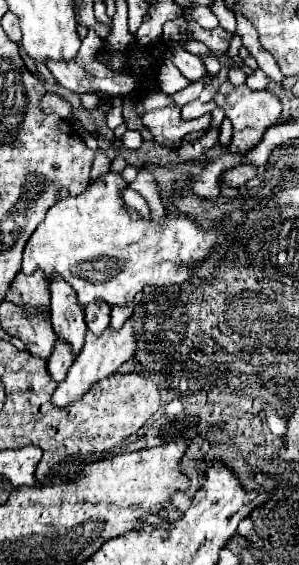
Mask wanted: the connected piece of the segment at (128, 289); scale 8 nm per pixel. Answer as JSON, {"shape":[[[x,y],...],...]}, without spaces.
{"shape":[[[108,172],[80,196],[60,198],[28,238],[20,270],[30,276],[40,268],[46,280],[60,276],[74,288],[80,306],[94,300],[108,302],[110,306],[124,306],[148,284],[188,284],[194,264],[206,262],[206,258],[214,254],[214,244],[224,244],[224,240],[236,236],[240,224],[246,220],[244,212],[236,210],[230,214],[230,220],[224,222],[224,228],[202,230],[186,216],[176,218],[166,214],[162,232],[158,234],[152,220],[130,220],[124,210],[124,200],[120,198],[124,186],[128,184],[120,174]]]}

